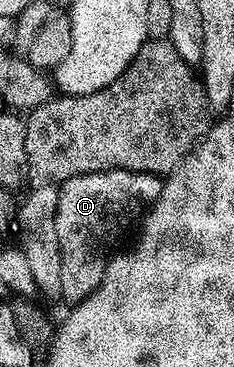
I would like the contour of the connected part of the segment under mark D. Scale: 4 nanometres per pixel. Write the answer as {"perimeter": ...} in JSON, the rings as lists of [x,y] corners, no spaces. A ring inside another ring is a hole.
{"perimeter":[[[104,170],[80,174],[62,182],[55,216],[59,252],[63,256],[61,298],[78,304],[99,288],[105,275],[105,263],[113,245],[144,219],[148,209],[159,200],[163,182],[156,174],[130,170]],[[110,249],[110,250],[109,250]]]}

